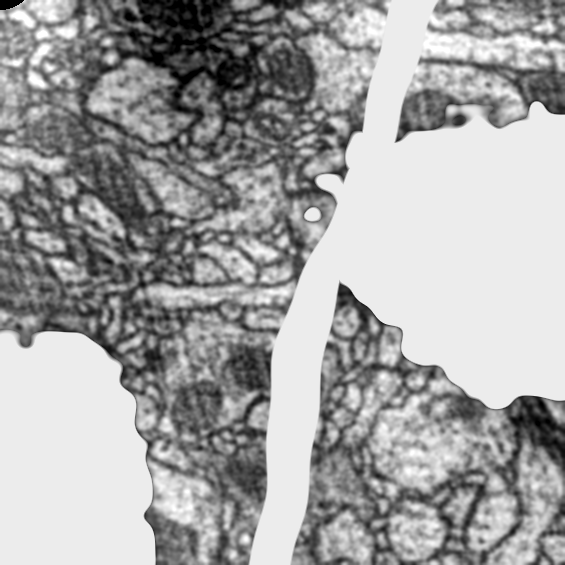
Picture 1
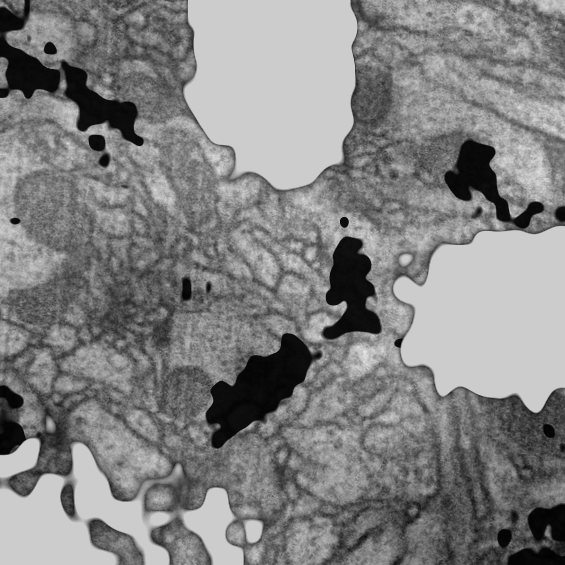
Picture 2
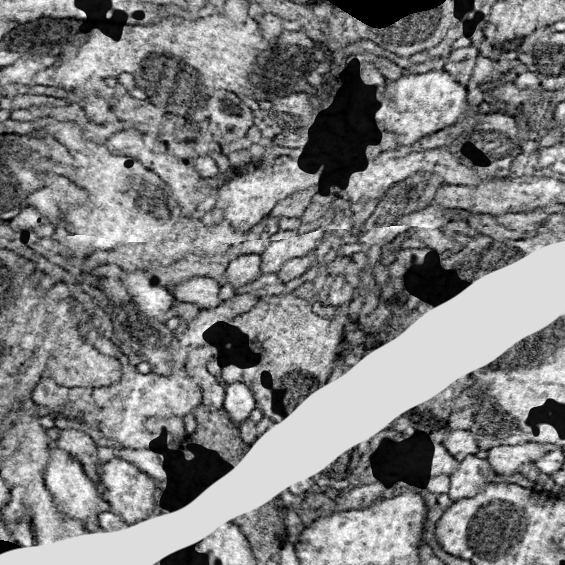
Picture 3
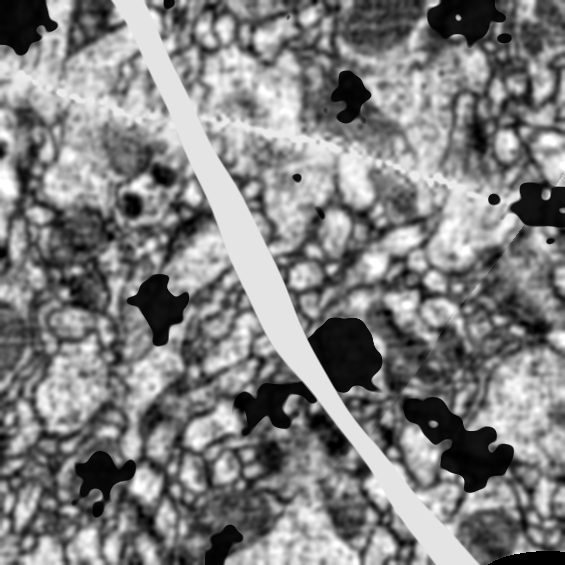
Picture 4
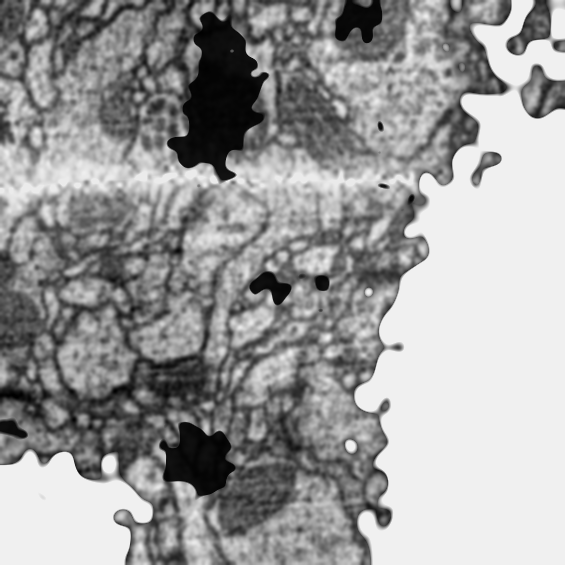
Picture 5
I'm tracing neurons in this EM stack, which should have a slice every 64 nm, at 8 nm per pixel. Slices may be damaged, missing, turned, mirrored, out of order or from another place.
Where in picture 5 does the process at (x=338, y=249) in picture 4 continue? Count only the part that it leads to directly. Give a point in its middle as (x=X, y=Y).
(x=332, y=202)

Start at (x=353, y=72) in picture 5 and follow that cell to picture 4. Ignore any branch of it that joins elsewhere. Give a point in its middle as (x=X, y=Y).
(x=392, y=25)

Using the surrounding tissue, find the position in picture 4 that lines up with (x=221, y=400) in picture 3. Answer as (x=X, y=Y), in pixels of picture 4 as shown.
(x=441, y=293)

